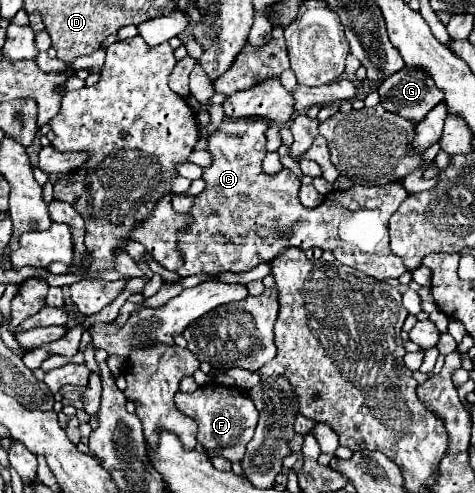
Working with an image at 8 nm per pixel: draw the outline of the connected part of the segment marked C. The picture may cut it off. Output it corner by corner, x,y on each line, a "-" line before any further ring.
223,121
221,127
219,127
219,131
209,137
209,147
207,147
207,151
213,153
213,163
211,163
207,169
203,169
203,179
205,179
207,187
205,187
205,191
195,199
193,207
189,209
189,213
193,215
193,225
189,227
189,231
187,231
185,235
179,237
179,241
181,241
179,247
181,247
181,253
183,253
185,265
179,267
177,275
179,275
179,277
189,277
189,275
199,275
199,273
219,273
219,271
235,271
235,273
239,273
239,271
249,271
249,269
257,267
259,263
271,261
271,259
273,259
275,255
279,255
285,247
301,247
301,249
321,247
323,251
329,249
329,251
335,255
335,259
337,259
339,263
349,265
349,267
355,267
357,271
361,271
361,273
365,273
365,275
369,275
369,277
375,277
375,279
379,279
379,281
399,279
399,277
407,271
407,267
405,267
403,259
397,257
397,255
393,255
391,249
389,249
389,229
387,229
387,223
389,223
391,215
397,211
399,203
407,197
407,191
403,189
403,185
401,185
401,183
389,183
389,185
379,185
379,187
361,187
361,185
355,185
355,187
351,187
351,189
347,189
347,191
339,191
339,189
337,189
337,191
327,193
327,195
325,195
325,201
323,201
319,207
307,209
307,207
301,205
301,201
299,201
299,197
297,197
297,193
299,193
299,181
295,179
295,175
293,175
289,169
283,169
283,171
277,173
277,175
265,175
265,173
263,173
261,161
263,161
263,157
265,157
265,153
267,153
267,151
265,151
265,131
267,131
267,125
265,125
263,121

